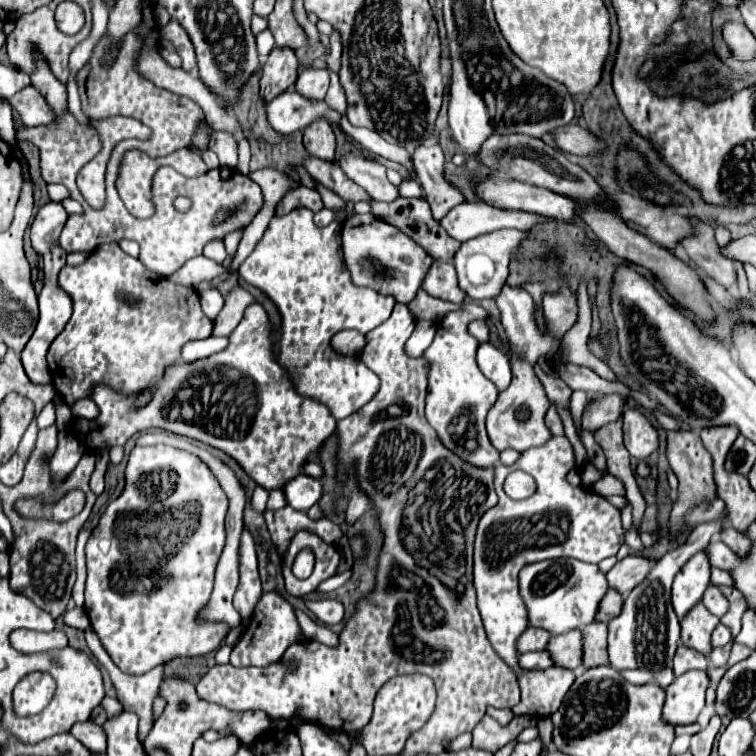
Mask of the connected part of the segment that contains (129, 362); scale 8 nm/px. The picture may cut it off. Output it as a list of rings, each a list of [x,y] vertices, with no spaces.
[[[103,244],[81,266],[65,266],[59,272],[59,284],[73,298],[73,316],[65,330],[53,340],[47,362],[55,390],[71,406],[79,398],[89,396],[93,384],[109,384],[125,394],[137,394],[161,374],[161,370],[179,360],[179,350],[185,342],[207,338],[213,322],[203,314],[199,296],[193,288],[183,288],[169,282],[165,276],[149,272],[137,258],[127,256],[119,244]]]

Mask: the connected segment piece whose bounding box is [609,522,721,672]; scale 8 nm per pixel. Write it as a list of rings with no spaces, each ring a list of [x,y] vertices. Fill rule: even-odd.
[[[705,522],[697,526],[685,544],[669,550],[649,572],[649,576],[625,596],[623,610],[617,618],[609,622],[609,664],[617,670],[643,668],[649,672],[663,670],[671,666],[673,656],[679,646],[679,620],[671,606],[671,582],[675,574],[685,566],[685,562],[709,544],[711,536],[721,530],[719,522]]]

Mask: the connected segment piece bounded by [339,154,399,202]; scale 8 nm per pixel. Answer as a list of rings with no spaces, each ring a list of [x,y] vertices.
[[[345,154],[339,160],[339,164],[343,172],[355,184],[359,184],[373,200],[393,202],[399,198],[399,190],[387,180],[385,166],[381,162],[373,162],[363,156],[355,156],[355,154]]]

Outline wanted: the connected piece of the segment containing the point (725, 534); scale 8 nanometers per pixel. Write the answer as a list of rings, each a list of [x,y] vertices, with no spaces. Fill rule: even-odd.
[[[723,528],[721,530],[721,540],[741,558],[745,558],[749,554],[749,538],[745,536],[737,536],[737,532],[733,532],[733,528]]]

